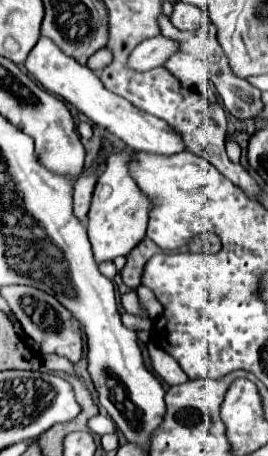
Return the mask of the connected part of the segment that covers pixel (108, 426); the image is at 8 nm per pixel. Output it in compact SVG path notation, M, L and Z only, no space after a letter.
M102 414L94 416L94 418L88 422L88 426L90 426L90 430L92 430L92 432L96 432L96 434L100 434L100 436L110 434L110 432L114 432L114 430L116 430L114 422L112 422L108 416L102 416Z

